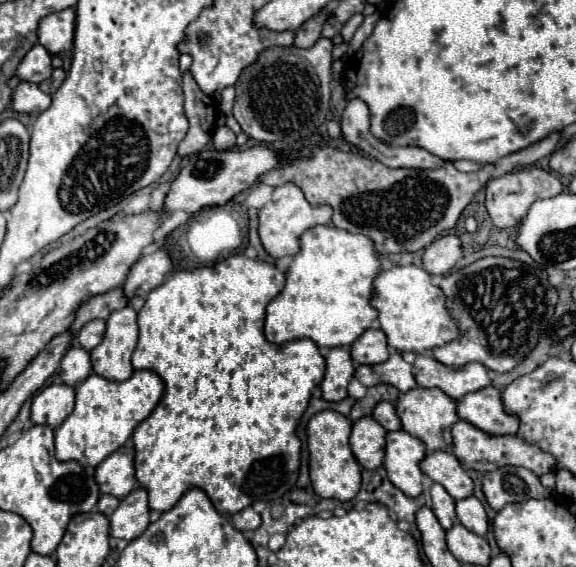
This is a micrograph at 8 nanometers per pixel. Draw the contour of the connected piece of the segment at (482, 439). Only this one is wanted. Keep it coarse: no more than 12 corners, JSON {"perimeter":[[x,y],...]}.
{"perimeter":[[453,427],[453,455],[467,471],[527,467],[537,449],[519,435]]}

